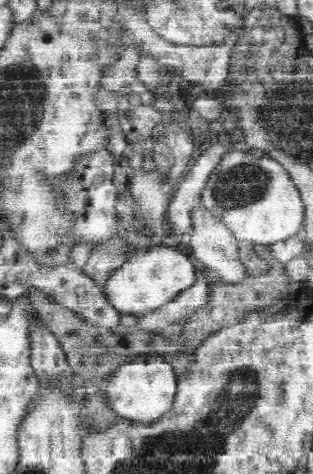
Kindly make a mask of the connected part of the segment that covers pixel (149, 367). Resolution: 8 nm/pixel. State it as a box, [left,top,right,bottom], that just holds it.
[106,356,178,423]

